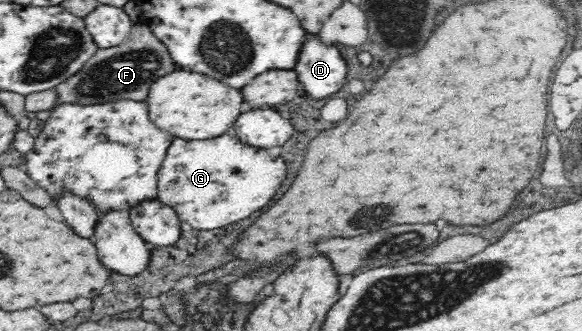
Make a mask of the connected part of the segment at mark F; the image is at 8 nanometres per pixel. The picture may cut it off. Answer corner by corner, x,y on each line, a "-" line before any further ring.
142,22
133,24
130,35
119,47
98,49
83,65
83,68
71,76
67,82
57,86
59,103
103,104
122,98
146,101
151,84
175,72
177,66
167,49
151,28

